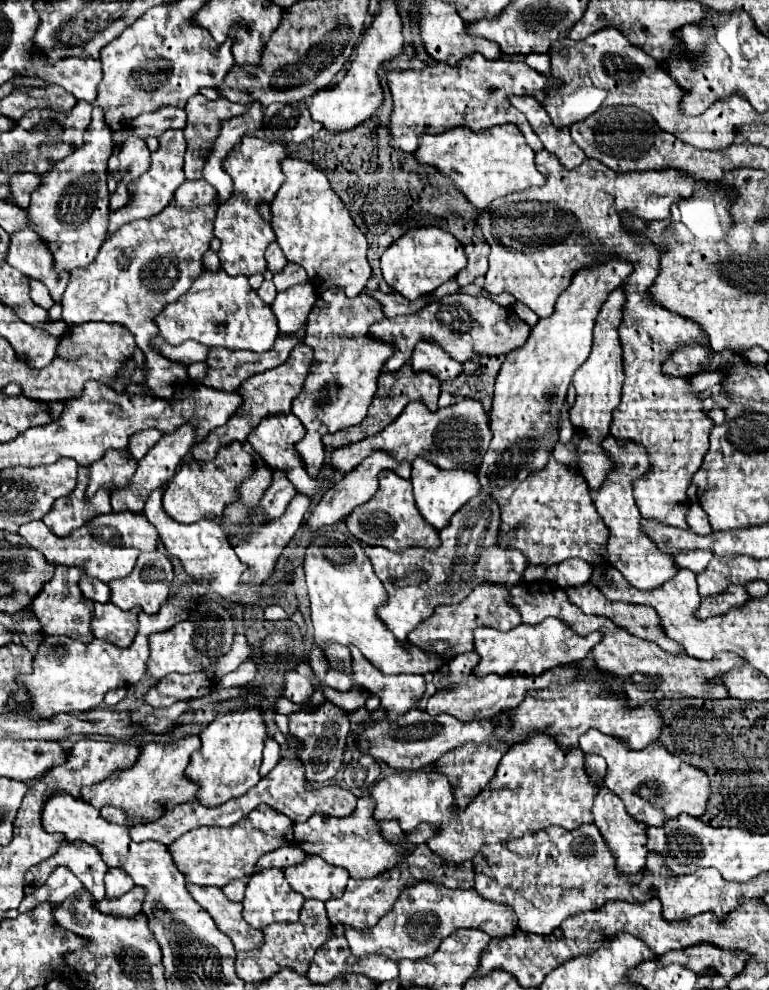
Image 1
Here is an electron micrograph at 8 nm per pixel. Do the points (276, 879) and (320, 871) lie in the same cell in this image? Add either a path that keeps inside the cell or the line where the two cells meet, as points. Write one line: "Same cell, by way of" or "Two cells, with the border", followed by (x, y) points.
Two cells, with the border (285, 870), (290, 886), (296, 892), (302, 894), (302, 896), (304, 896), (305, 899)

